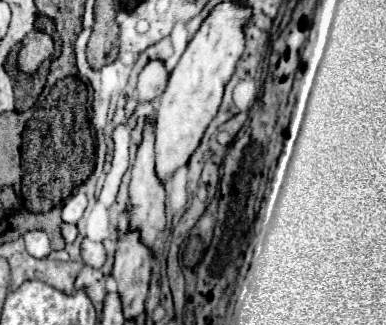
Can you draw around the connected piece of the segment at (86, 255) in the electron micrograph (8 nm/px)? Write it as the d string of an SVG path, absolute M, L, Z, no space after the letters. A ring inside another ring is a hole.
M86 238L81 244L81 256L84 264L92 266L92 268L102 268L106 262L106 250L104 250L102 242L92 242Z

